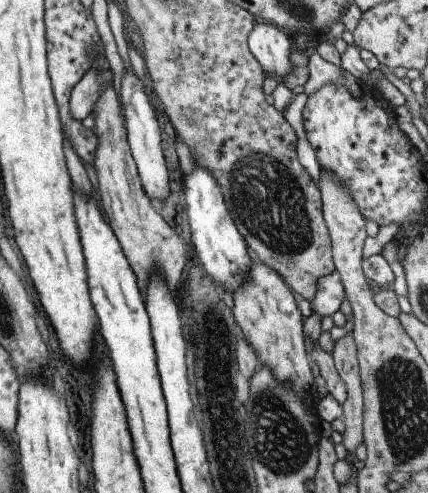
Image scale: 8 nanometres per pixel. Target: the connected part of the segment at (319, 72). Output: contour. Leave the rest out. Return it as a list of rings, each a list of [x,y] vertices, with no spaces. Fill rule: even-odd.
[[[314,51],[313,54],[310,53],[309,63],[306,67],[309,70],[309,78],[304,84],[304,93],[307,96],[311,96],[319,88],[323,88],[327,82],[343,84],[345,70],[323,60],[317,51]]]

